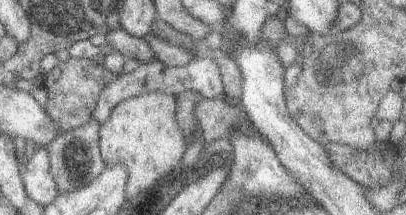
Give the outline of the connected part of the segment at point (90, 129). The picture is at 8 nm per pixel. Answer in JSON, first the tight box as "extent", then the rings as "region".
{"extent":[47,117,105,193],"region":[[[92,117],[86,124],[73,129],[71,132],[64,132],[60,134],[55,140],[52,140],[47,145],[47,150],[50,156],[49,172],[54,178],[57,185],[57,193],[73,192],[83,188],[86,184],[89,184],[98,174],[102,173],[102,169],[105,168],[104,160],[101,158],[99,150],[99,123]]]}

